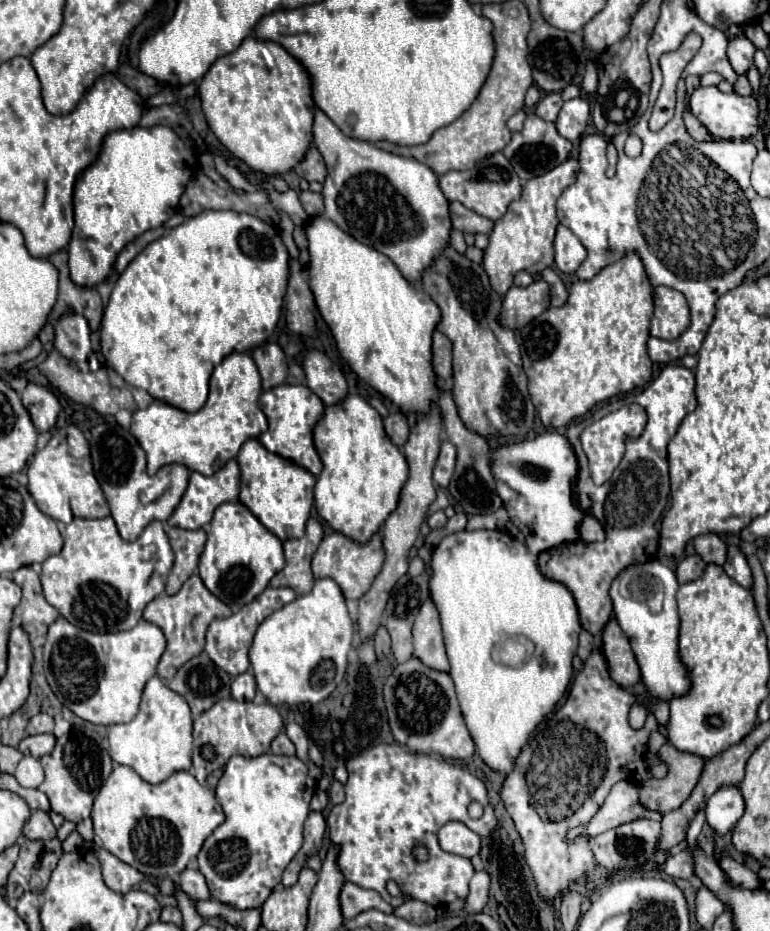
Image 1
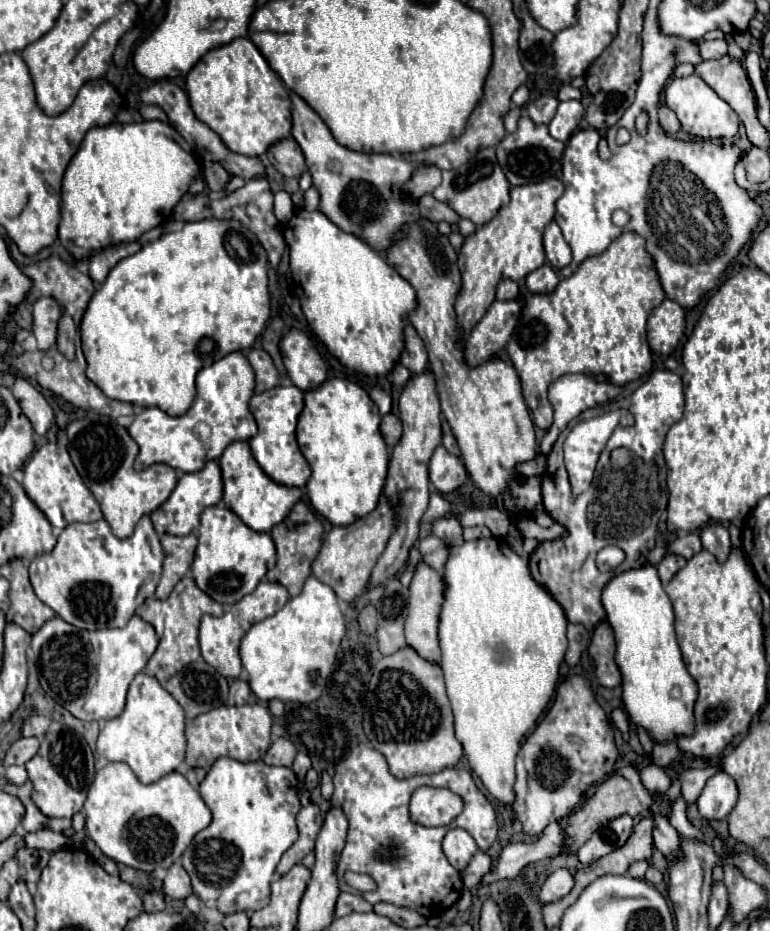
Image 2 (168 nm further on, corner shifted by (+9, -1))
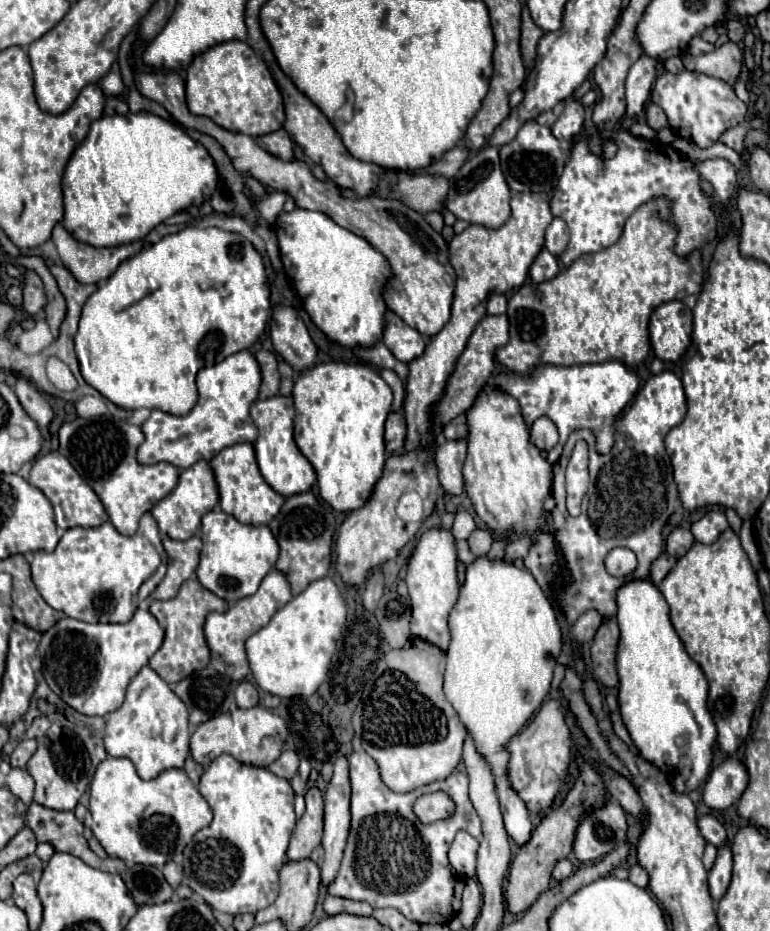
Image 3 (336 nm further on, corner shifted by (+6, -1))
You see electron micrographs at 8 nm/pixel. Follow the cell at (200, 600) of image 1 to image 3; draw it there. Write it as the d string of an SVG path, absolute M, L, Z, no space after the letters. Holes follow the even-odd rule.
M192 575L184 585L180 587L178 595L168 601L152 601L150 603L150 613L158 619L158 623L164 627L166 637L162 647L152 655L150 667L166 681L166 683L178 683L184 677L188 677L192 671L198 671L208 665L210 661L210 651L204 639L204 619L210 611L226 611L228 603L208 589L200 585L200 581Z

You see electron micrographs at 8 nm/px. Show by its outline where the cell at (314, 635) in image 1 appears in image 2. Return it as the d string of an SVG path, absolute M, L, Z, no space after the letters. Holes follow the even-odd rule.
M309 577L305 581L303 591L297 597L289 599L285 607L277 611L273 617L267 617L265 621L255 623L241 639L241 661L243 661L245 671L249 673L251 691L263 701L281 699L281 701L309 703L309 701L319 699L331 675L343 635L345 635L345 621L339 609L337 595L333 593L333 589L329 589L329 585L321 583L315 577Z

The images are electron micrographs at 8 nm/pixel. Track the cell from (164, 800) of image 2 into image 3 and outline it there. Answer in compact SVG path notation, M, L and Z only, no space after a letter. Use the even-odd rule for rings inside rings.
M108 757L98 765L89 790L94 837L110 857L128 863L162 867L166 861L176 861L188 841L212 821L210 805L182 769L168 769L156 779L144 781L130 759Z

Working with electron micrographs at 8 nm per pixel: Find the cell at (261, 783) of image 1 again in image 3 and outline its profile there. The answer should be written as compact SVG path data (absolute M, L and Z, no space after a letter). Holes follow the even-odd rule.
M220 755L200 777L198 791L208 801L214 819L208 827L200 829L184 849L184 881L216 911L230 915L258 913L272 905L278 895L278 871L286 861L288 841L296 827L294 791L290 781L276 777L266 767L246 765L236 761L232 755Z

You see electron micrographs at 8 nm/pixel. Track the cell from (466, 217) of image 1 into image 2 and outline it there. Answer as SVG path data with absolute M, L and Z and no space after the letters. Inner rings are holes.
M425 195L419 199L419 213L423 217L429 217L429 221L433 221L433 223L439 223L439 221L457 223L459 221L457 213L453 213L453 209L449 209L449 205L433 199L433 195Z

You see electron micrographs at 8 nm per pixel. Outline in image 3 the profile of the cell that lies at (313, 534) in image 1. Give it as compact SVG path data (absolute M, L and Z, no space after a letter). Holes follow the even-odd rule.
M312 491L292 495L286 499L280 513L268 523L274 537L278 537L278 545L280 545L280 557L276 561L276 569L284 573L284 577L288 579L292 595L302 593L312 581L326 577L330 567L330 555L332 555L330 547L332 547L332 535L336 531L336 525L334 525L332 509L324 505L324 515L322 515L318 503L320 501ZM314 567L316 567L316 577L314 577Z

